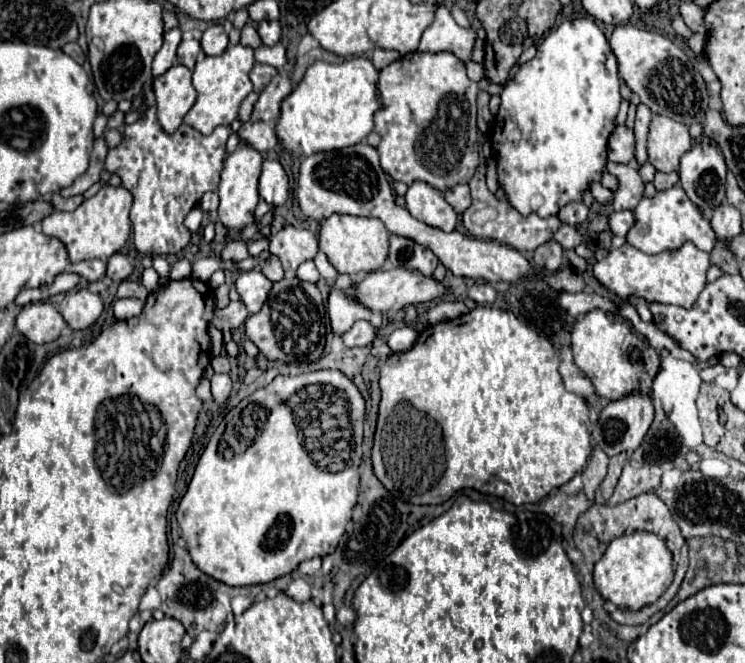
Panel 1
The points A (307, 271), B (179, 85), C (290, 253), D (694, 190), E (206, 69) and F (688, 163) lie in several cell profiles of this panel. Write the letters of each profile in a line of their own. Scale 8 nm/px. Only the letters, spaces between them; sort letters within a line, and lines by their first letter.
A
B
C
D F
E

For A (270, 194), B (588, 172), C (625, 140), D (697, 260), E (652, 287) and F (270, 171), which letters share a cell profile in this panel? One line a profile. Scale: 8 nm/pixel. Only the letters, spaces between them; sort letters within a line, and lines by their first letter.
A F
B
C
D E

